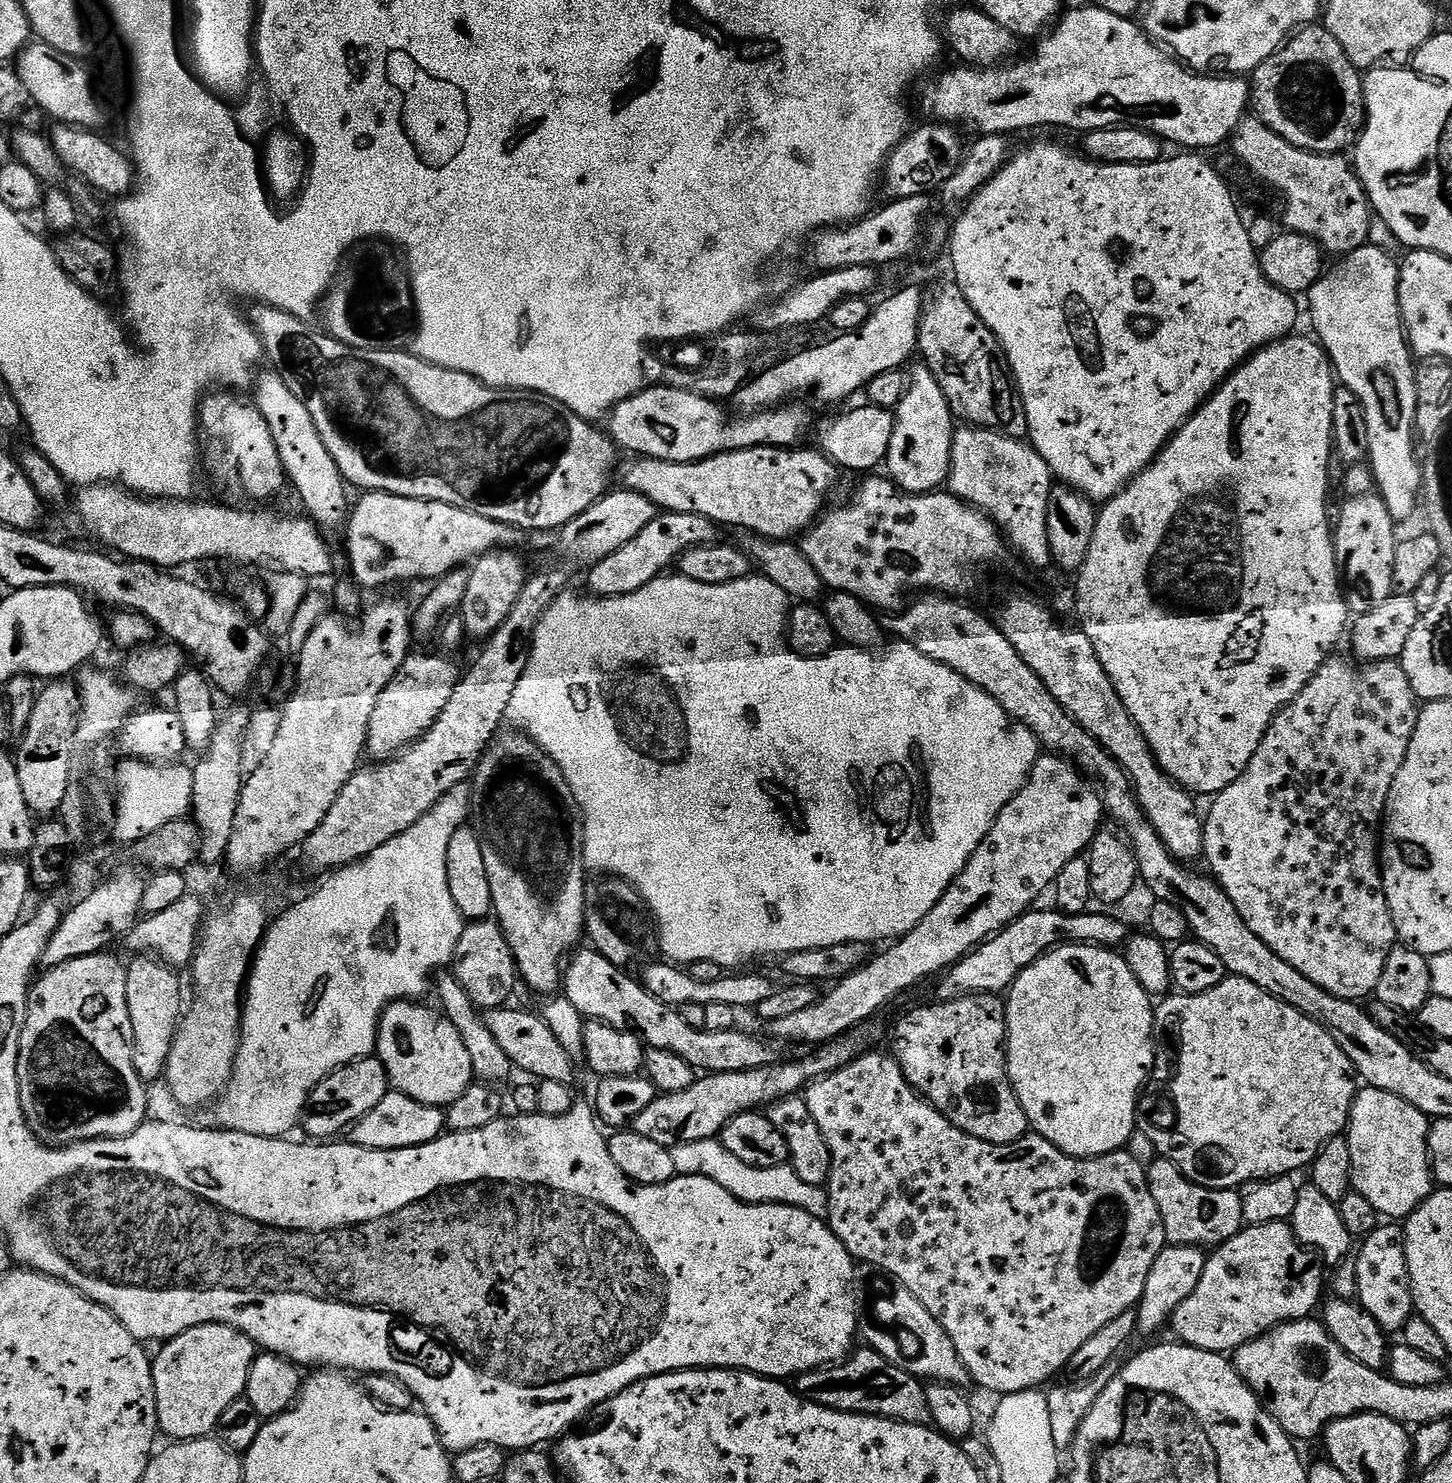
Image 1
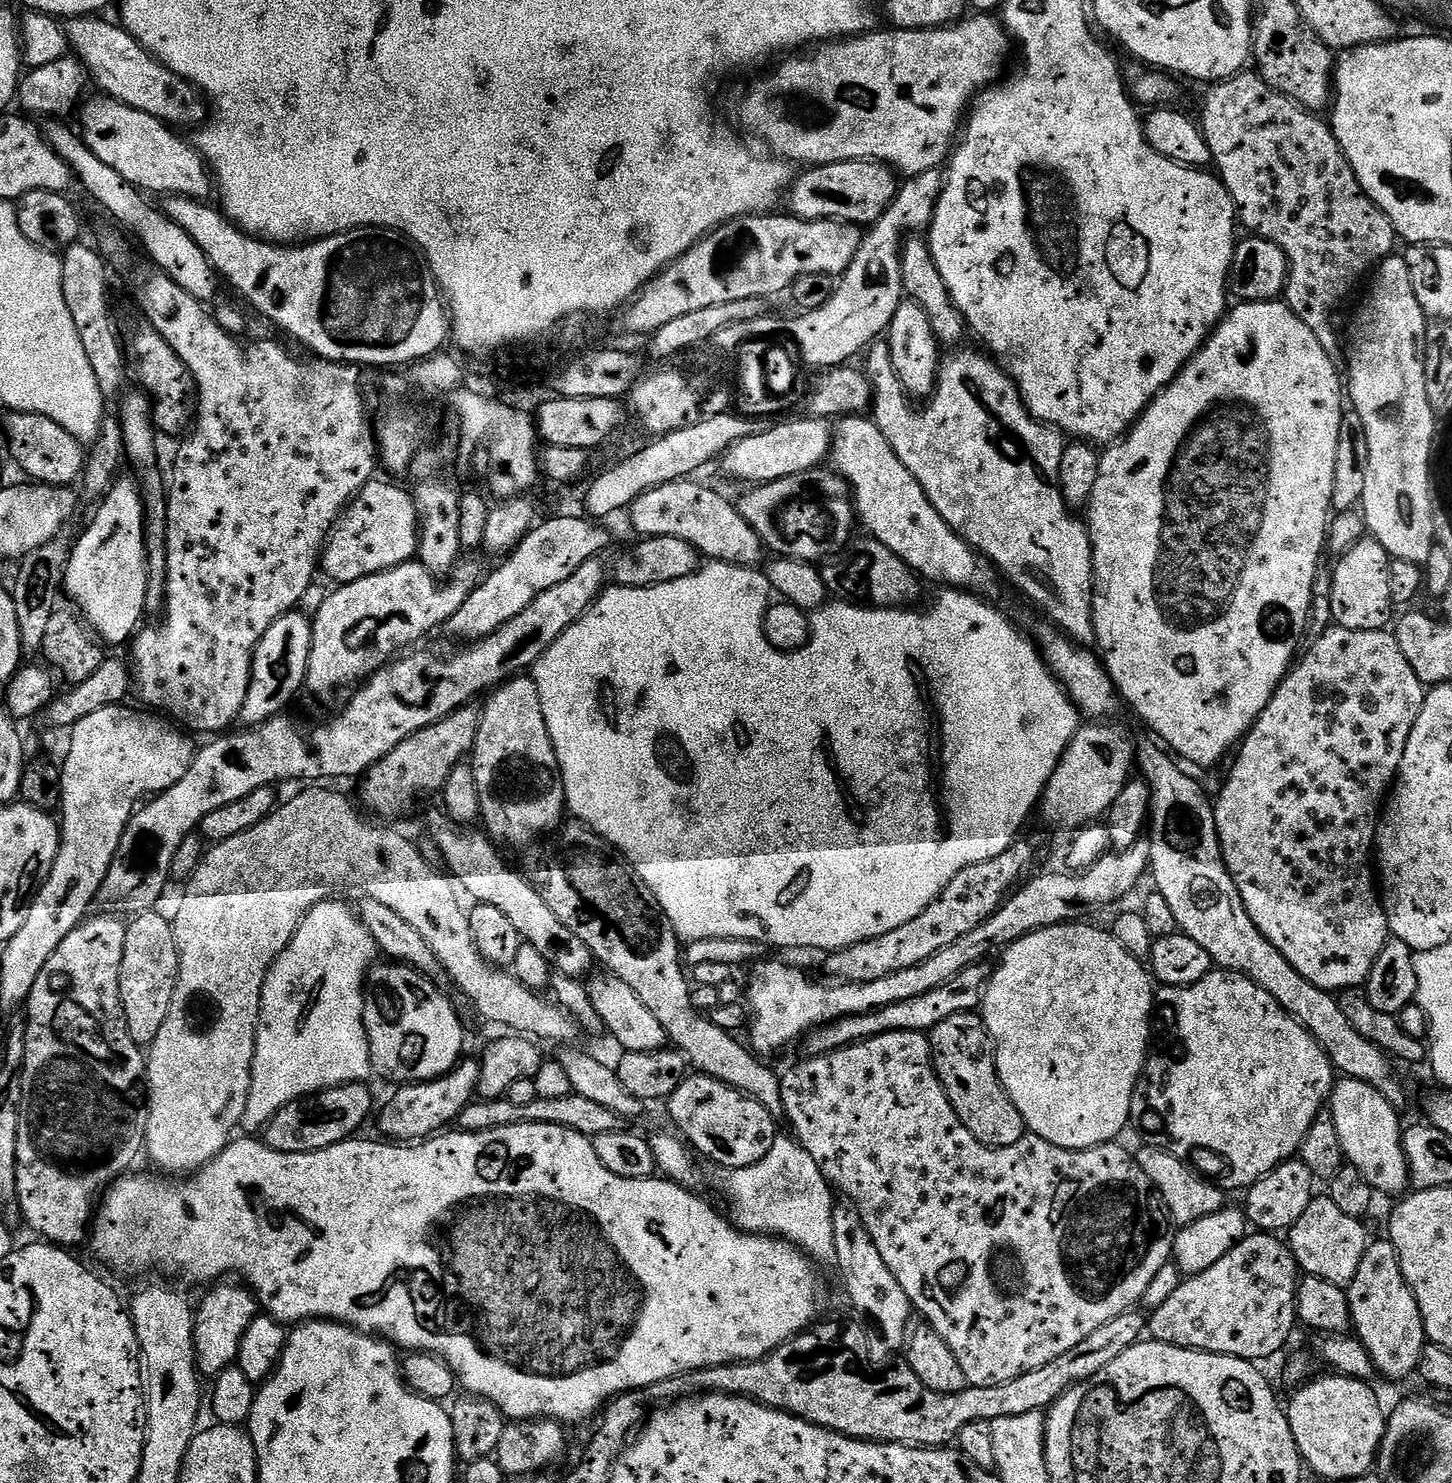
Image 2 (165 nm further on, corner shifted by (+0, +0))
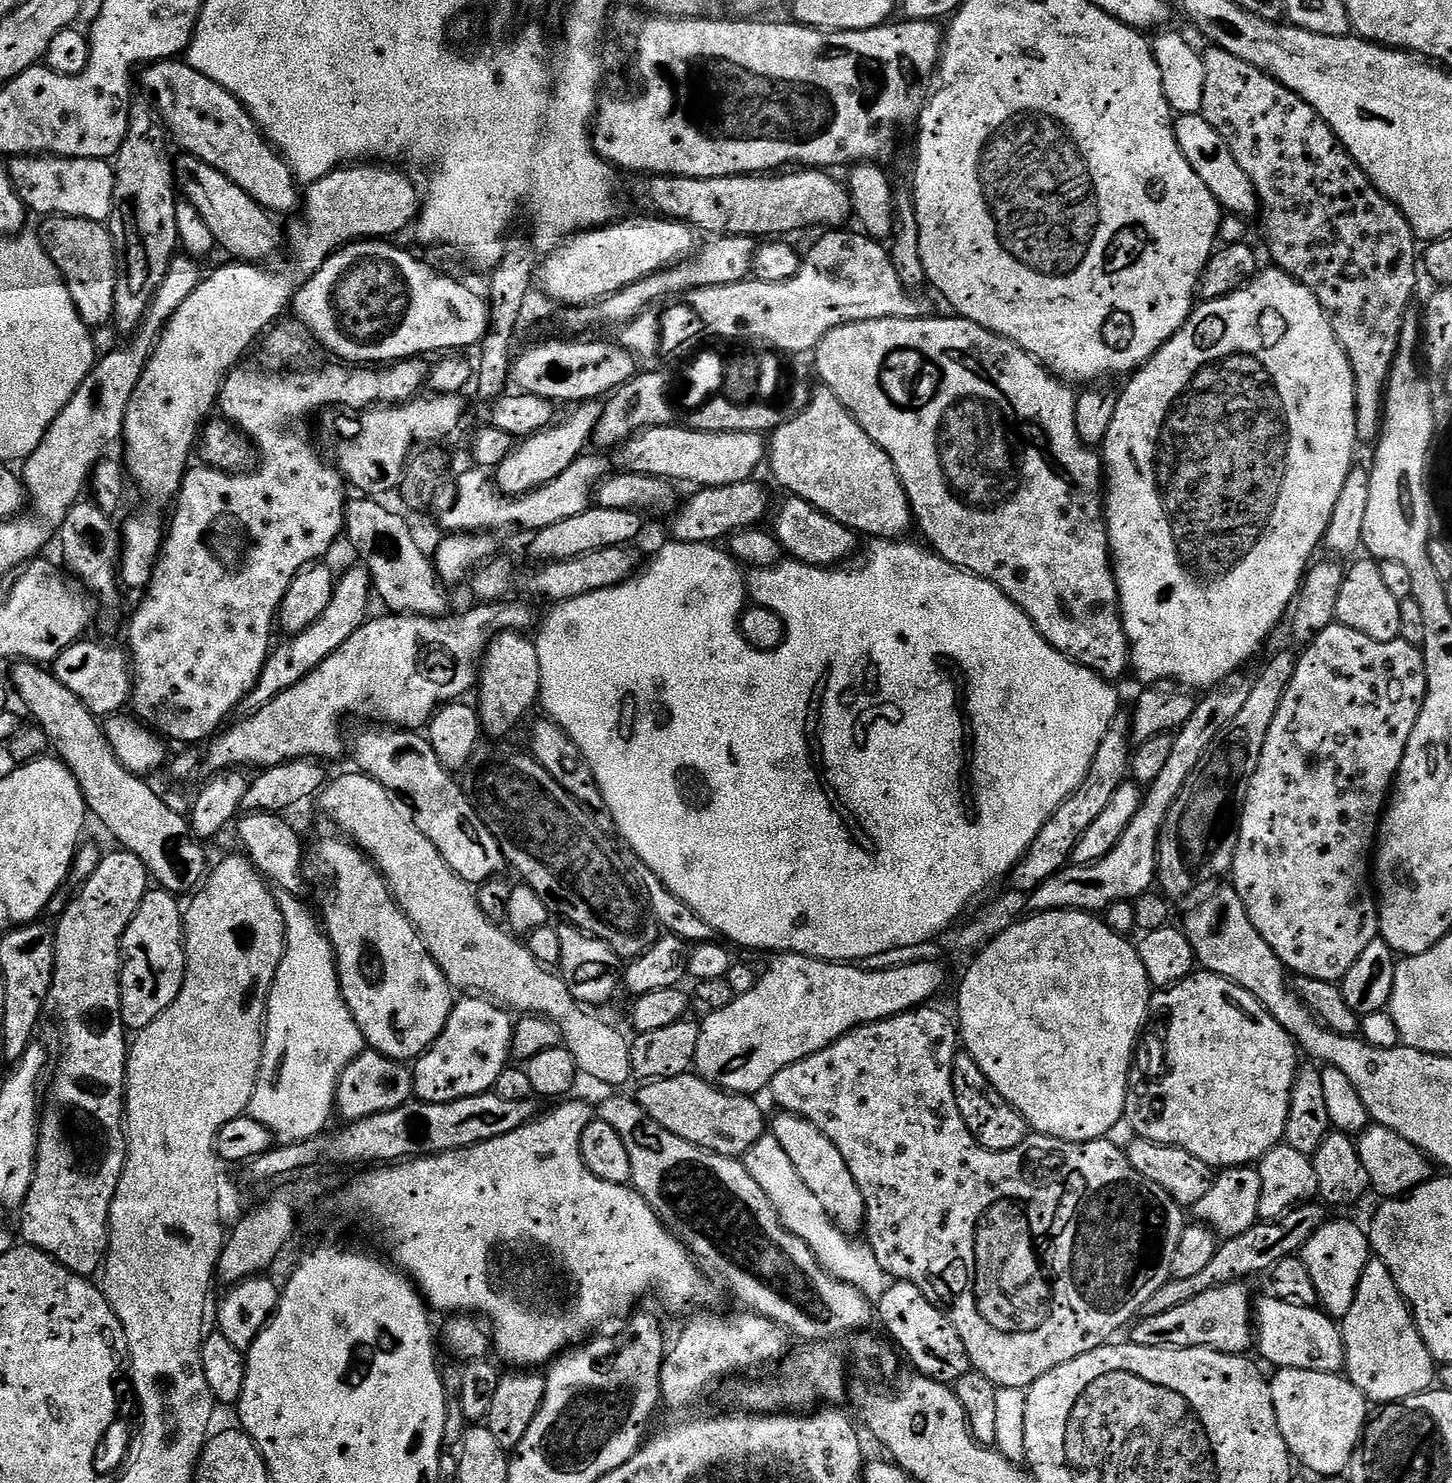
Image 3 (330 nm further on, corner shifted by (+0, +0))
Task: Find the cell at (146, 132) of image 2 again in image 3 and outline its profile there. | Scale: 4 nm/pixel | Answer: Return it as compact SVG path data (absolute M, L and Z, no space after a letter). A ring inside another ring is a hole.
M181 155L180 166L178 162L178 188L183 199L197 208L198 214L205 219L207 226L217 245L229 252L229 257L240 262L268 262L276 251L282 248L282 232L276 229L276 224L269 212L242 186L234 186L226 174L214 170L206 162L196 156Z

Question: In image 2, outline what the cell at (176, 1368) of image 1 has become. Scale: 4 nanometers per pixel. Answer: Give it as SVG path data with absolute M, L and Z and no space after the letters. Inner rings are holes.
M221 1283L221 1288L213 1287L208 1297L195 1309L196 1329L194 1346L196 1347L196 1367L204 1378L215 1378L227 1368L237 1363L242 1346L242 1338L250 1322L258 1315L258 1301L247 1287Z

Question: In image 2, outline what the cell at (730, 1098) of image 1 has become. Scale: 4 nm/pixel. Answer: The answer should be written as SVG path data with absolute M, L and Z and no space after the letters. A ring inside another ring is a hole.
M573 1094L566 1098L546 1098L545 1100L538 1098L530 1102L530 1106L514 1106L514 1102L506 1098L503 1100L477 1099L460 1111L458 1128L462 1132L485 1132L511 1124L566 1126L578 1134L591 1138L598 1134L617 1131L621 1127L622 1120L610 1110L606 1110L606 1106L598 1106L598 1102L590 1102L590 1098L582 1098Z

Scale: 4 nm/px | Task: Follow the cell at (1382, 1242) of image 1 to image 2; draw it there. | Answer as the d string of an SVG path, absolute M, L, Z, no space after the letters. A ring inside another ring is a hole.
M1373 1239L1368 1245L1358 1274L1346 1286L1348 1315L1356 1339L1361 1340L1377 1373L1388 1380L1404 1380L1420 1367L1426 1337L1418 1302L1402 1274L1400 1259L1391 1240Z

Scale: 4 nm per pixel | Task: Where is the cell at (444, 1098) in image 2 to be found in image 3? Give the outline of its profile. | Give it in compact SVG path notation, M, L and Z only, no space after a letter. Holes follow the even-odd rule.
M476 994L460 999L453 1003L452 1013L440 1037L412 1068L412 1090L417 1101L426 1104L454 1102L458 1098L493 1091L498 1074L509 1067L513 1017L491 999Z

